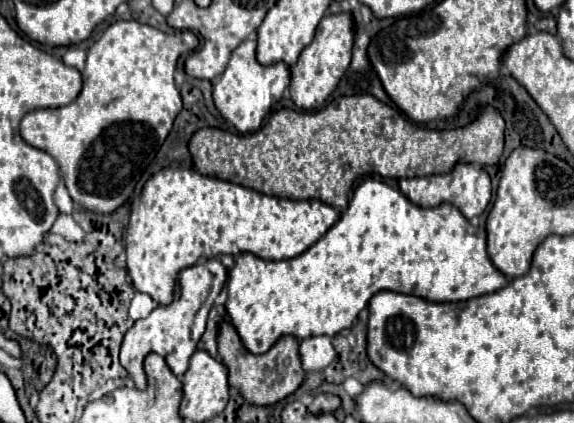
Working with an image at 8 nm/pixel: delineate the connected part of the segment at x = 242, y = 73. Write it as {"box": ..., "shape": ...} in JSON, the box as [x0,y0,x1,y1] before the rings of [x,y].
{"box":[213,40,289,132],"shape":[[[245,40],[235,48],[225,72],[213,86],[213,100],[217,110],[231,126],[235,126],[239,132],[255,132],[263,124],[263,118],[271,112],[271,106],[277,100],[281,100],[283,90],[287,86],[289,86],[289,66],[281,62],[271,66],[259,64],[253,52],[253,40]]]}

